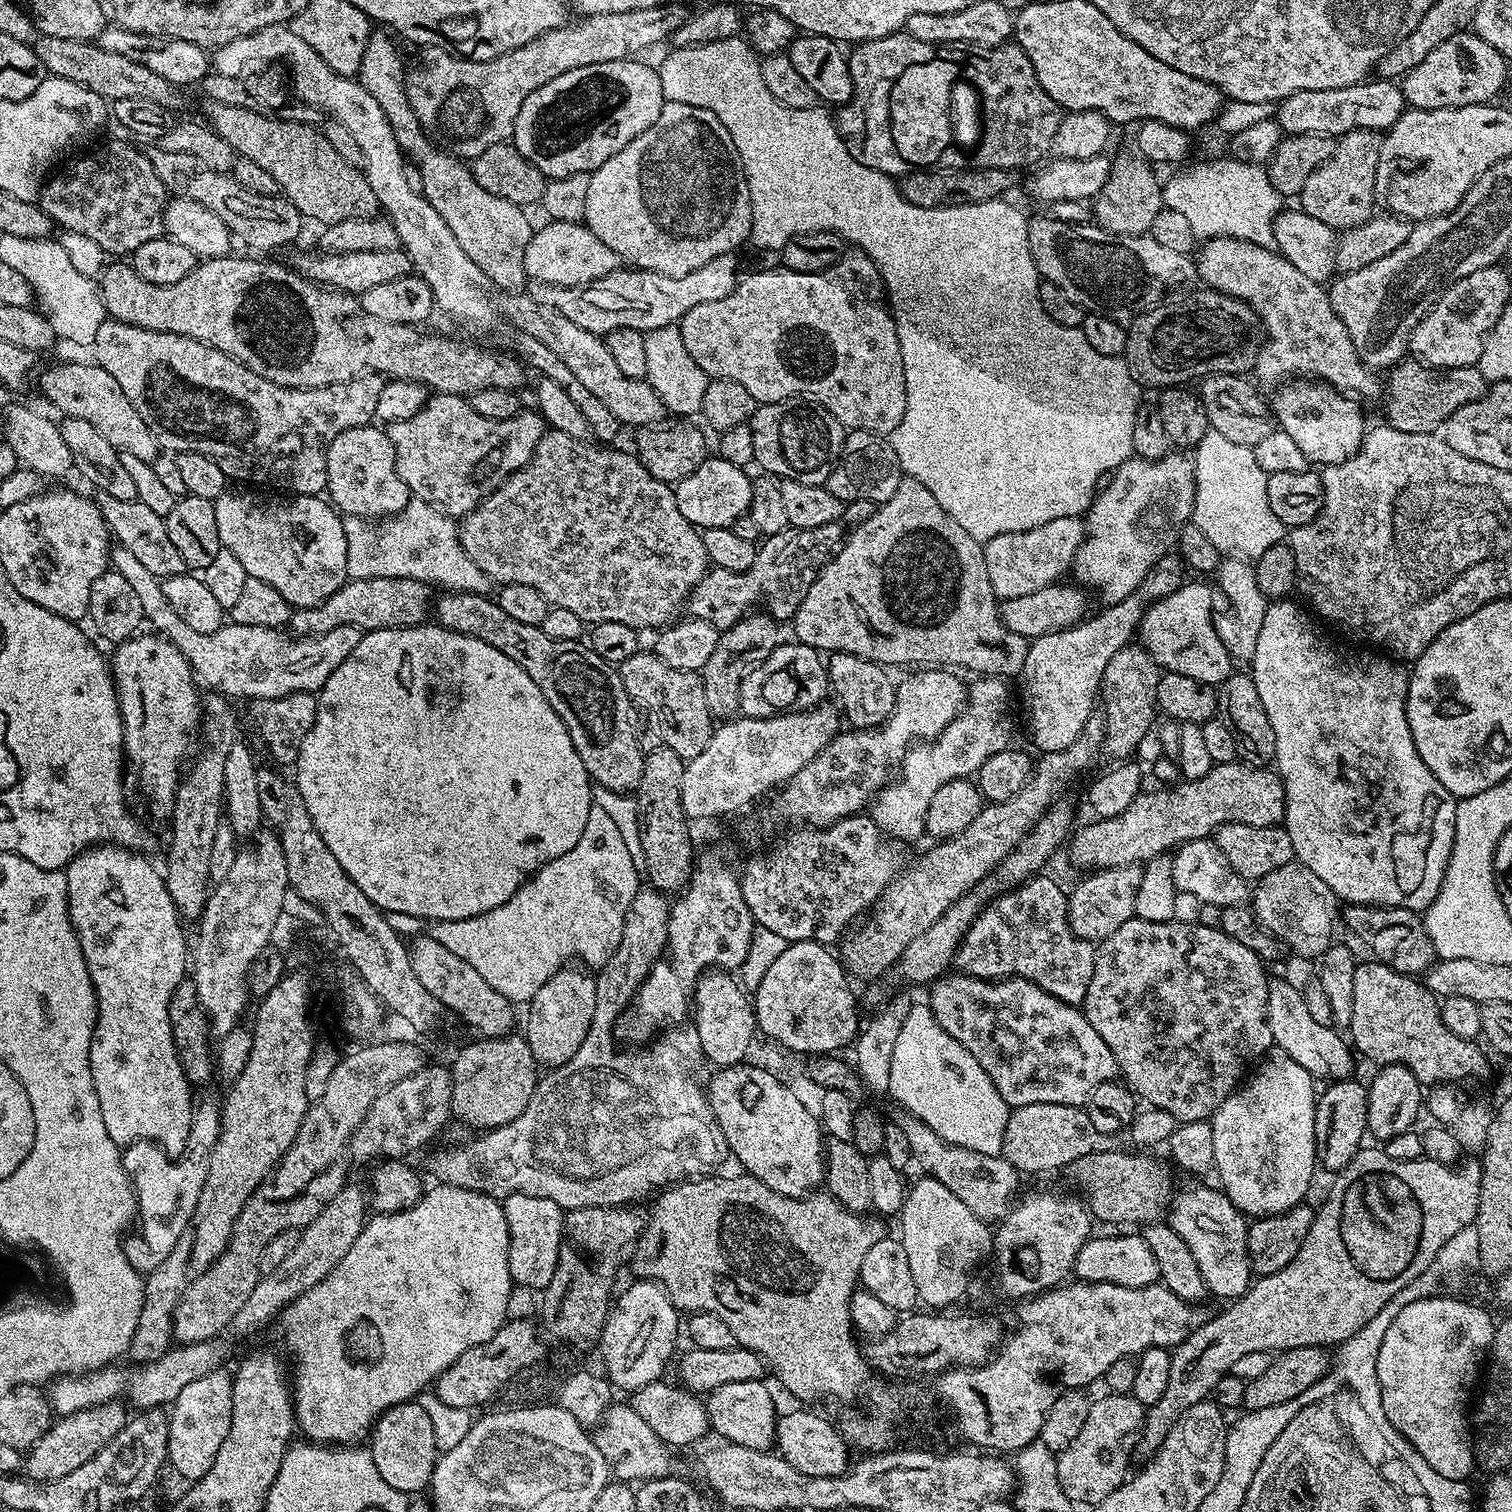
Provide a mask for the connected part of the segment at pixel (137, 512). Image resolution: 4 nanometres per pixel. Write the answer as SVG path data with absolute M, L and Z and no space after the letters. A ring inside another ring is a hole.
M96 492L94 496L96 509L102 514L108 531L114 537L115 543L121 548L130 550L150 574L159 576L177 576L186 571L182 562L182 554L178 554L174 542L170 542L170 534L166 534L166 522L164 517L154 514L153 510L144 506L143 502L137 499L127 500L126 498L110 498L110 494Z

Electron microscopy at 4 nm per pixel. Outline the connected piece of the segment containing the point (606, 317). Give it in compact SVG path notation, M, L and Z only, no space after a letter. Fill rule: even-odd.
M732 254L719 256L706 262L706 266L694 270L691 274L682 274L682 278L658 274L645 268L621 266L616 271L606 274L606 278L598 278L594 282L582 286L554 286L534 280L527 285L526 291L534 298L534 302L538 302L542 306L550 306L550 310L558 310L558 314L570 318L570 322L574 322L574 326L582 326L582 330L593 332L601 338L619 328L629 328L643 333L653 332L659 328L673 327L686 313L694 310L694 306L702 306L702 302L718 302L718 298L726 298L726 294L733 292L738 283L736 258Z

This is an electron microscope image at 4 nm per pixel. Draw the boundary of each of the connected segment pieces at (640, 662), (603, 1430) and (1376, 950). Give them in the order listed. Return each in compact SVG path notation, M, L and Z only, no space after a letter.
M641 650L634 658L626 658L626 662L618 665L618 671L629 698L639 707L641 704L652 711L663 747L674 750L674 754L686 762L698 758L698 754L706 750L714 731L714 717L710 706L706 706L706 690L700 672L674 670L674 666L666 666L652 650Z
M613 1403L595 1429L594 1439L598 1450L602 1450L602 1458L606 1458L609 1473L617 1481L643 1482L673 1475L671 1456L673 1453L669 1445L660 1441L658 1434L654 1434L654 1430L650 1430L650 1426L646 1426L646 1422L638 1418L631 1403Z
M1350 904L1343 909L1345 924L1362 943L1368 944L1375 959L1405 976L1423 974L1436 963L1438 957L1424 929L1424 921L1409 908L1377 908L1366 904Z

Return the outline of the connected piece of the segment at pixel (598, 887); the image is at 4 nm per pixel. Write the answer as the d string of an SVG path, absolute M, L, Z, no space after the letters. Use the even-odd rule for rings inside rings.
M594 806L590 810L590 818L586 818L586 830L582 830L582 838L578 838L577 844L566 850L562 858L554 858L529 876L512 895L510 902L502 902L502 906L474 918L435 921L430 934L442 942L446 950L458 954L462 962L470 962L470 966L474 966L474 970L478 970L478 974L482 974L482 978L498 990L498 994L513 1002L530 1002L534 994L542 990L544 983L569 962L580 959L581 965L589 964L584 966L598 970L608 961L614 950L618 950L618 942L622 942L626 910L630 910L630 902L634 902L641 887L642 879L634 870L633 859L617 825L606 811Z

